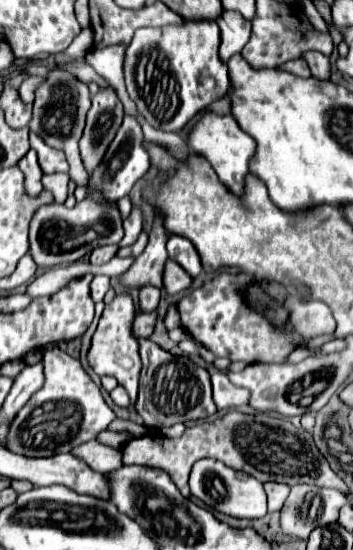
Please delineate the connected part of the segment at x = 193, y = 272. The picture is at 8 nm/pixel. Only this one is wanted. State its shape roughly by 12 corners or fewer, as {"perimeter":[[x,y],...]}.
{"perimeter":[[170,235],[166,251],[190,277],[202,271],[198,251],[188,239]]}

